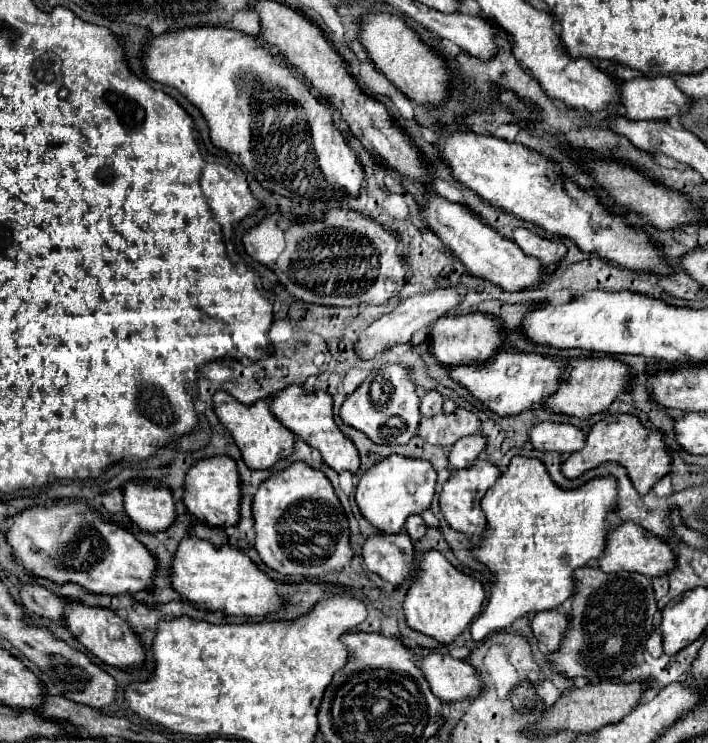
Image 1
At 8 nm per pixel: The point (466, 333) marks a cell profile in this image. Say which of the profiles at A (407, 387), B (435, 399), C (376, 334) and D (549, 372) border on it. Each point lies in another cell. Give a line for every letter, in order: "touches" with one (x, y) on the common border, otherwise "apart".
A: apart
B: apart
C: touches (435, 319)
D: touches (476, 361)

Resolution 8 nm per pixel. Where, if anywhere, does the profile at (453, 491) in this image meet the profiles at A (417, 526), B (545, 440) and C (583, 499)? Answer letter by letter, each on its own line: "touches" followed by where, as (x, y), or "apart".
A: apart
B: apart
C: touches (480, 506)

